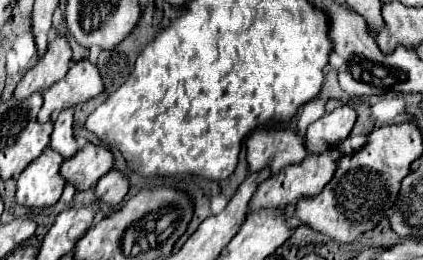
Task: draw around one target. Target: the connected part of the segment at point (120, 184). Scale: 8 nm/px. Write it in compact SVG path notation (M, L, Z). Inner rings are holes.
M109 171L95 185L97 201L101 201L101 203L105 203L109 207L117 207L123 201L123 197L127 195L127 191L129 191L127 179L121 173L117 173L117 171Z

